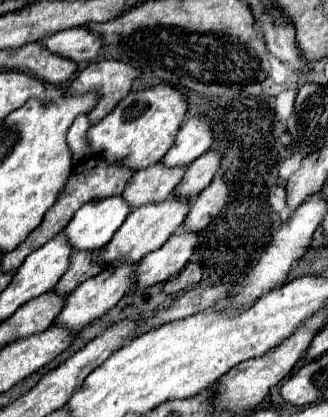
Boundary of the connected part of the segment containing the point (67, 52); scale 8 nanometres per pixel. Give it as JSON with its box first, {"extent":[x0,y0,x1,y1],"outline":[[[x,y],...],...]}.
{"extent":[41,27,103,63],"outline":[[[73,27],[67,31],[59,31],[53,35],[43,37],[41,41],[49,51],[73,59],[75,63],[81,61],[95,61],[103,47],[103,41],[97,33],[91,33],[87,27]]]}

